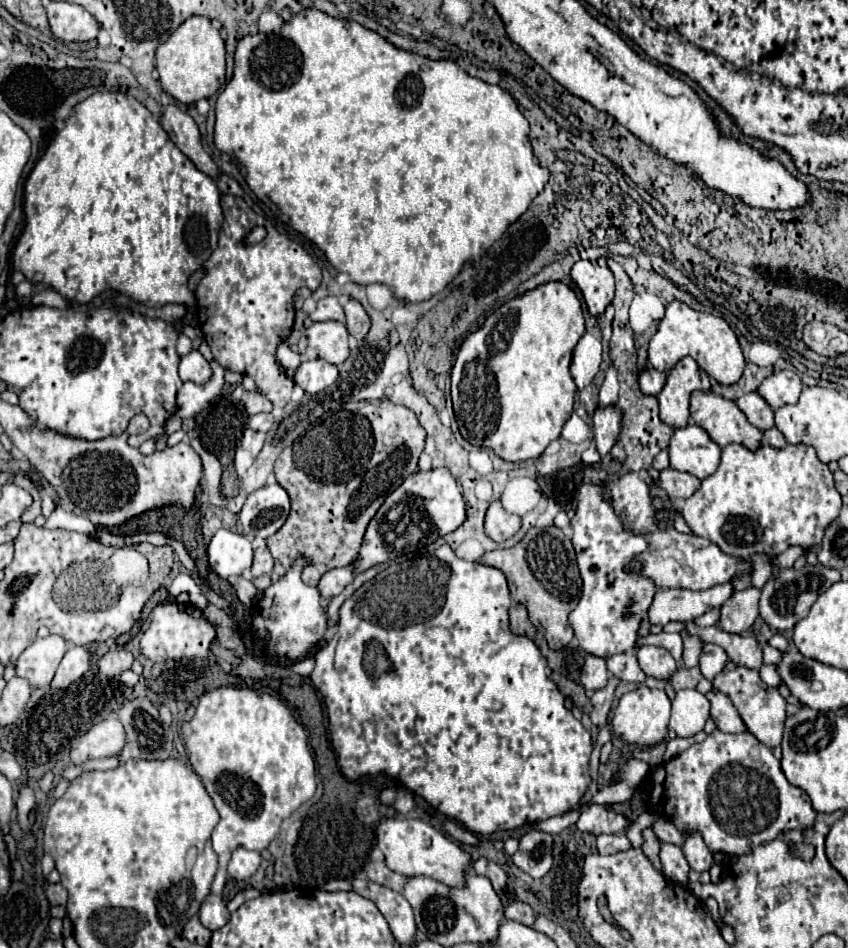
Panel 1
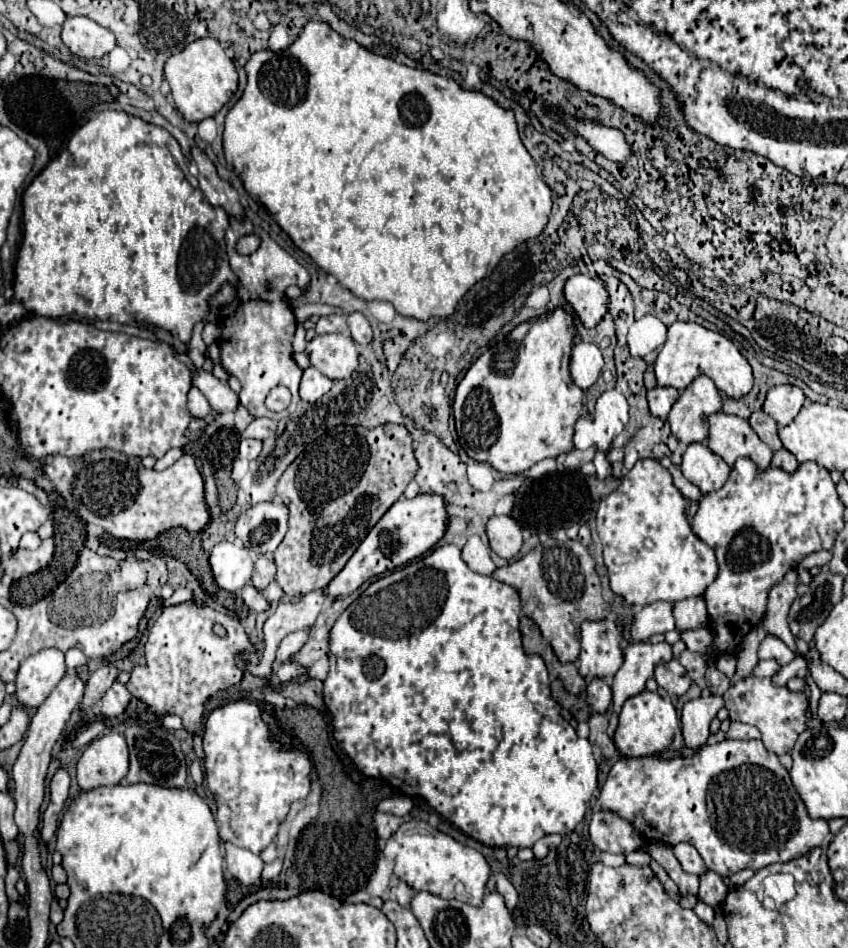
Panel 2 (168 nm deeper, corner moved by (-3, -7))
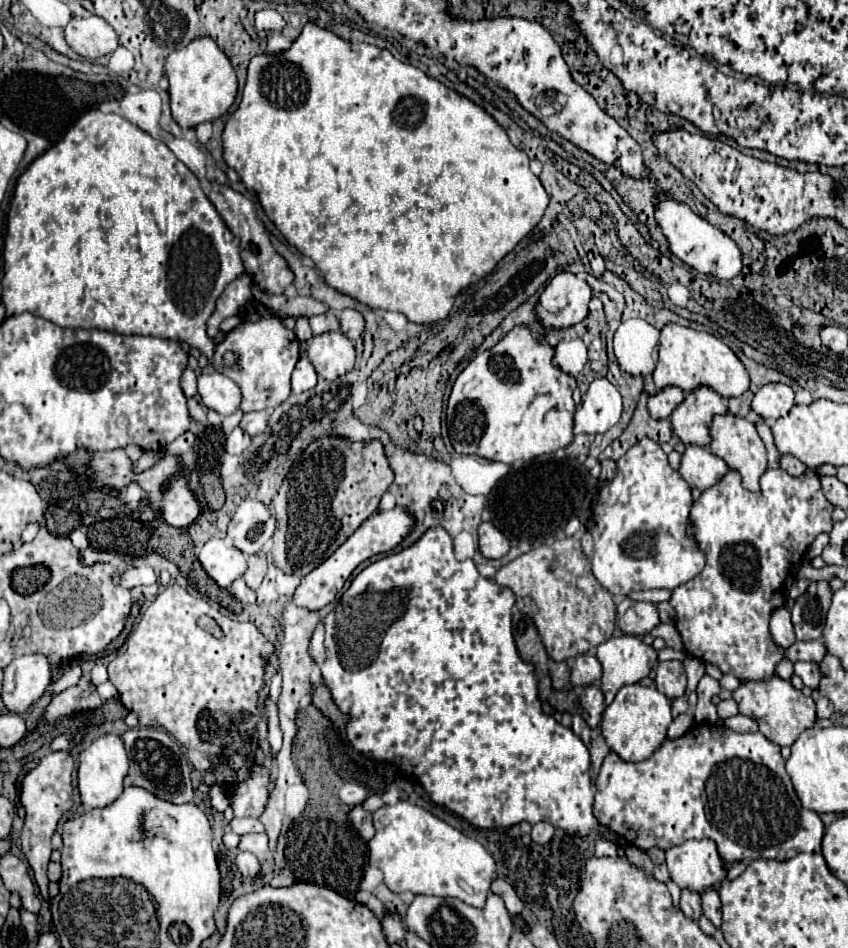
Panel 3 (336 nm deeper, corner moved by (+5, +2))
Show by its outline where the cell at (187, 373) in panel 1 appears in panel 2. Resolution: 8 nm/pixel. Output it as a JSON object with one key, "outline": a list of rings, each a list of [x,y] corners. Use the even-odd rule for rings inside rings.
{"outline":[[[199,371],[199,375],[195,377],[195,387],[201,389],[201,393],[207,397],[209,405],[213,411],[223,413],[223,411],[237,411],[239,407],[239,397],[237,393],[229,387],[227,381],[221,381],[217,377],[213,377],[211,373]]]}

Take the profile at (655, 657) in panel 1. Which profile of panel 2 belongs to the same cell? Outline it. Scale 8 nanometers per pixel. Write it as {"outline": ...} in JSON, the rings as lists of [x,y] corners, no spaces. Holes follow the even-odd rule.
{"outline":[[[671,659],[669,663],[661,663],[655,669],[655,681],[659,683],[659,687],[663,687],[669,695],[675,697],[683,697],[693,683],[691,677],[687,675],[687,669],[677,659]]]}

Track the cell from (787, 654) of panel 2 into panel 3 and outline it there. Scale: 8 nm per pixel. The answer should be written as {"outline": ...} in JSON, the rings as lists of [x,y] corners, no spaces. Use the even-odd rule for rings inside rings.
{"outline":[[[779,608],[779,610],[775,610],[771,614],[771,618],[769,618],[769,632],[771,632],[773,644],[783,648],[783,650],[787,650],[791,646],[791,642],[795,642],[791,614],[787,612],[787,608]]]}

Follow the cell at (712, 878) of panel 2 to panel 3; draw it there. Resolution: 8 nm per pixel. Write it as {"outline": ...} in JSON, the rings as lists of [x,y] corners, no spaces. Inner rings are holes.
{"outline":[[[707,888],[701,892],[701,906],[703,906],[703,914],[719,928],[721,924],[721,900],[715,888]]]}

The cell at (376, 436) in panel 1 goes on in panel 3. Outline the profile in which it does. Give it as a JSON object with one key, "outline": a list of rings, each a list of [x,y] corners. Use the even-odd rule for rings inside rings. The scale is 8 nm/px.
{"outline":[[[325,436],[313,440],[293,462],[291,470],[287,472],[281,488],[277,490],[271,502],[277,516],[277,530],[273,534],[271,550],[275,566],[289,576],[307,576],[311,570],[323,564],[361,526],[361,522],[365,522],[373,512],[377,512],[379,500],[385,494],[385,490],[393,484],[393,480],[395,472],[387,460],[381,440],[375,438],[369,442],[351,442],[343,436]],[[323,490],[335,490],[331,502],[327,502],[327,494],[323,494]]]}

